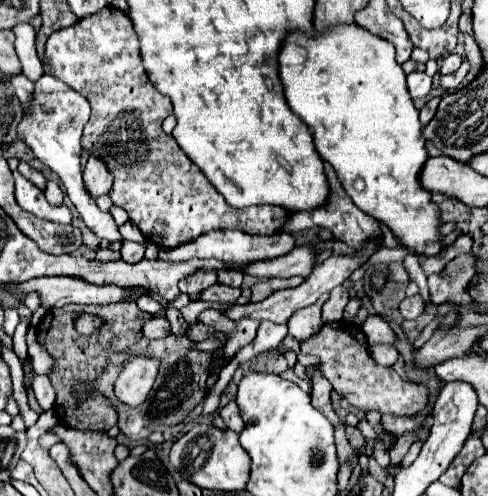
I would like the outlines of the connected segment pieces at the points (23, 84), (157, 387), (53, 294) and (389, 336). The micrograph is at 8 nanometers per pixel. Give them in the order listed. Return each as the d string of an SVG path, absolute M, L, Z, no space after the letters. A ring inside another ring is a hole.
M14 74L14 76L10 76L8 80L10 80L10 84L12 84L16 96L20 98L20 102L26 106L26 102L28 102L30 96L32 96L32 88L34 88L34 84L32 84L24 74Z
M168 334L168 336L158 338L158 340L142 338L136 346L132 346L134 352L112 354L110 362L108 362L108 368L104 370L104 374L96 382L92 382L88 386L78 386L78 388L80 388L82 394L90 392L90 390L102 392L114 408L118 410L120 430L132 440L146 440L152 432L162 432L164 428L182 422L194 410L194 406L198 402L202 402L202 398L206 396L206 380L208 380L208 374L210 374L212 352L198 352L198 350L194 350L194 344L196 342L188 334L178 334L178 336ZM130 356L146 356L146 358L160 360L160 370L158 370L158 378L154 382L154 390L150 392L150 398L144 404L140 404L138 408L130 408L114 396L114 380L118 378L118 372L122 370L122 364Z
M50 276L50 278L34 278L24 284L12 286L20 294L40 292L44 308L62 308L64 304L112 304L122 296L124 286L116 284L86 284L86 280L74 280L72 276Z
M370 314L363 325L362 331L365 333L370 344L396 346L398 334L392 330L392 326L380 314Z

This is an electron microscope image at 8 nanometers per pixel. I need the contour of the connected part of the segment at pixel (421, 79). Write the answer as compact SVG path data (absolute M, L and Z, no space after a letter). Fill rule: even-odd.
M412 72L408 74L408 90L412 98L422 98L432 90L432 78L424 72Z

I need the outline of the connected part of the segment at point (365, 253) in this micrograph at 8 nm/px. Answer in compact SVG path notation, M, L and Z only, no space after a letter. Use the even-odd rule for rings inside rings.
M366 244L366 248L362 248L362 252L356 252L354 256L330 256L328 260L324 260L320 266L316 266L312 270L312 274L304 280L304 284L296 286L296 288L286 288L286 290L278 290L274 294L270 294L266 300L262 302L256 302L256 304L244 304L244 306L230 306L224 314L230 316L230 318L254 318L254 320L272 320L276 324L286 324L288 318L298 310L298 308L304 308L304 306L310 306L314 304L318 298L322 298L324 294L332 292L336 286L340 286L346 278L350 278L350 274L360 268L382 244Z

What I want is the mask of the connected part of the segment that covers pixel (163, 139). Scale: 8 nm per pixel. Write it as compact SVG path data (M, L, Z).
M106 6L88 18L80 18L70 28L62 28L54 32L44 50L44 72L62 80L72 90L84 94L90 100L92 114L84 128L82 148L94 156L98 156L114 176L114 184L110 190L110 198L116 206L124 208L140 232L146 236L148 242L156 244L158 248L174 248L184 242L198 238L210 230L242 230L246 234L260 234L272 236L282 232L286 222L290 220L290 210L282 206L248 206L248 208L234 208L230 206L216 188L208 182L208 178L198 170L198 166L182 152L176 140L170 134L164 134L162 122L168 114L172 114L172 102L162 96L148 80L146 70L140 62L138 54L138 38L132 28L130 18L116 10L114 6Z

